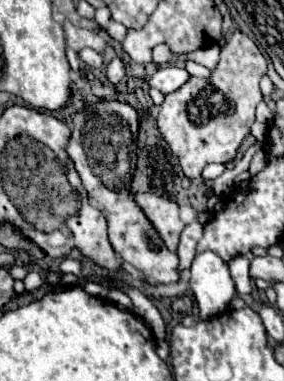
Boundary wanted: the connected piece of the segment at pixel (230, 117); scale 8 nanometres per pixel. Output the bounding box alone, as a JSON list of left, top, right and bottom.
[157,29,267,177]

